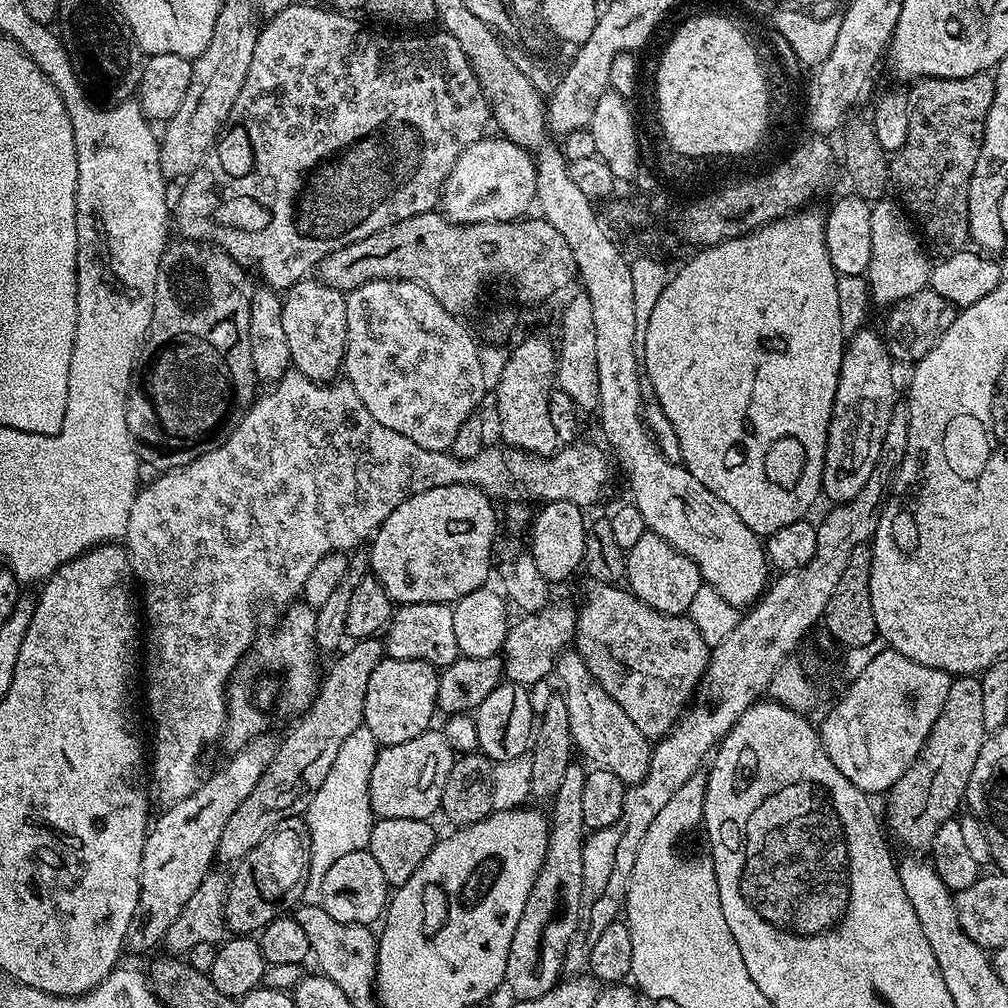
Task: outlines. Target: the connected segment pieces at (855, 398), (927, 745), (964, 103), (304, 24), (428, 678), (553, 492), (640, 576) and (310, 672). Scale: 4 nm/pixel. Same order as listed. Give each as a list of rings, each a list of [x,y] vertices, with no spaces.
[[[868,331],[855,332],[844,345],[844,357],[834,394],[834,406],[828,427],[828,449],[824,455],[822,474],[822,496],[832,504],[850,502],[850,498],[855,498],[862,491],[862,486],[866,486],[866,478],[870,478],[878,462],[878,450],[882,450],[882,438],[886,435],[886,426],[890,426],[892,410],[898,404],[896,384],[892,381],[893,358],[884,344],[883,335],[879,331]]]
[[[973,674],[971,676],[955,677],[955,679],[953,679],[953,681],[952,681],[952,685],[950,686],[950,694],[946,694],[946,702],[942,706],[942,714],[938,714],[938,722],[936,722],[934,724],[934,726],[932,727],[932,729],[930,730],[930,734],[928,735],[928,741],[924,743],[924,749],[922,749],[919,756],[916,757],[916,761],[911,766],[909,766],[909,768],[906,770],[906,774],[902,774],[902,778],[898,778],[898,782],[887,793],[886,799],[888,799],[888,816],[890,819],[892,819],[892,832],[893,833],[891,832],[891,835],[894,837],[894,840],[895,840],[894,835],[896,835],[896,840],[900,844],[924,844],[924,846],[932,845],[932,843],[934,842],[934,836],[936,834],[938,834],[938,828],[940,826],[942,826],[943,824],[945,824],[945,822],[947,822],[948,820],[953,819],[953,817],[955,817],[957,815],[957,813],[959,813],[961,811],[961,809],[959,810],[960,804],[961,804],[961,808],[962,808],[962,805],[965,803],[966,793],[968,791],[968,779],[970,778],[970,774],[974,770],[974,762],[978,762],[978,750],[982,750],[982,746],[984,745],[985,735],[986,735],[986,733],[984,730],[984,723],[982,722],[982,682],[980,681],[980,676]]]
[[[988,72],[966,78],[926,76],[915,81],[906,92],[910,130],[906,130],[906,146],[891,157],[890,184],[894,192],[896,188],[895,199],[914,221],[923,239],[941,248],[944,254],[961,251],[970,240],[968,187],[984,141],[984,123],[995,85]]]
[[[294,2],[290,6],[286,6],[286,10],[282,10],[277,16],[267,19],[268,24],[259,29],[256,37],[256,45],[254,46],[254,58],[250,58],[250,70],[246,70],[246,82],[242,82],[242,90],[238,90],[238,98],[234,102],[234,106],[228,115],[226,131],[216,141],[216,147],[208,153],[208,157],[201,162],[198,170],[194,170],[192,175],[183,181],[184,189],[180,192],[180,197],[174,200],[174,228],[176,228],[181,237],[191,238],[197,242],[215,242],[225,252],[239,254],[245,261],[253,260],[256,268],[260,271],[260,276],[265,285],[277,290],[287,290],[298,281],[305,279],[309,275],[308,272],[315,269],[330,254],[334,254],[334,250],[342,250],[342,246],[350,246],[354,242],[358,242],[362,238],[370,238],[370,234],[378,234],[378,230],[386,230],[386,226],[394,226],[394,222],[398,222],[402,218],[414,218],[414,214],[422,214],[423,212],[431,212],[440,203],[440,194],[444,190],[444,183],[450,174],[450,170],[454,170],[454,162],[458,162],[458,158],[462,154],[462,150],[466,150],[466,146],[470,146],[474,142],[478,142],[485,135],[484,127],[490,124],[490,105],[487,96],[484,94],[483,86],[478,82],[478,78],[474,74],[474,70],[470,66],[470,62],[466,58],[466,54],[462,52],[462,46],[458,44],[458,38],[454,38],[450,33],[443,30],[432,32],[429,36],[391,36],[388,32],[375,32],[372,28],[367,28],[360,20],[355,20],[355,15],[345,14],[340,10],[329,10],[327,7],[315,8],[312,4],[300,4]]]
[[[382,659],[374,666],[374,674],[370,674],[370,682],[366,682],[366,706],[364,707],[363,727],[374,734],[377,745],[404,743],[416,738],[431,729],[432,715],[437,715],[436,699],[438,698],[438,678],[440,673],[432,664],[421,660]]]
[[[304,376],[304,420],[302,418],[294,418],[294,416],[286,416],[286,400],[270,400],[270,394],[267,390],[261,391],[259,395],[255,397],[255,400],[251,404],[251,408],[239,417],[235,421],[236,429],[225,438],[224,444],[220,444],[217,448],[209,450],[205,456],[202,454],[197,455],[191,463],[183,465],[181,468],[176,468],[172,471],[161,471],[156,476],[157,480],[153,484],[148,484],[137,491],[134,502],[130,506],[130,522],[128,523],[128,529],[124,531],[123,539],[128,540],[126,543],[126,551],[128,553],[128,563],[132,565],[132,575],[140,584],[144,587],[144,612],[142,608],[142,620],[148,623],[148,636],[146,632],[146,639],[142,644],[142,676],[148,679],[148,712],[152,715],[152,744],[150,740],[150,764],[152,760],[152,776],[156,779],[156,788],[165,796],[165,801],[175,802],[178,800],[185,800],[190,794],[194,794],[194,790],[198,790],[202,783],[202,775],[200,776],[200,755],[204,752],[204,747],[207,744],[212,744],[215,740],[219,741],[224,735],[224,723],[228,721],[228,702],[226,699],[226,693],[230,681],[233,679],[232,671],[240,664],[240,659],[243,658],[247,652],[253,647],[254,641],[257,639],[258,631],[256,632],[256,619],[260,616],[260,611],[263,608],[280,608],[284,610],[289,607],[303,593],[304,583],[306,578],[310,578],[310,570],[314,570],[314,566],[318,566],[318,562],[322,562],[322,558],[331,556],[333,554],[344,554],[349,550],[356,550],[361,547],[375,533],[376,529],[380,527],[382,521],[386,518],[390,518],[390,514],[398,506],[402,506],[402,502],[406,502],[406,498],[410,498],[414,494],[422,494],[422,490],[430,490],[434,486],[454,486],[455,484],[473,484],[475,488],[481,488],[490,498],[497,498],[496,496],[504,496],[511,488],[525,488],[526,491],[532,492],[534,499],[540,501],[552,501],[552,500],[565,500],[566,502],[574,503],[583,510],[588,510],[591,504],[596,504],[600,500],[600,495],[604,492],[604,487],[608,484],[608,460],[610,464],[610,456],[603,447],[599,448],[596,444],[580,444],[581,442],[572,442],[567,446],[561,447],[559,450],[553,452],[551,456],[536,456],[529,452],[520,451],[517,448],[507,448],[504,446],[497,446],[498,448],[492,448],[492,446],[485,446],[478,454],[474,454],[474,458],[469,460],[459,460],[457,456],[453,456],[451,451],[447,452],[435,452],[434,450],[422,450],[422,446],[418,446],[418,442],[410,442],[410,438],[402,438],[402,434],[398,434],[398,430],[390,430],[386,426],[382,426],[382,422],[378,422],[378,418],[374,418],[374,414],[370,414],[370,410],[366,410],[366,406],[362,406],[362,398],[358,398],[358,394],[354,394],[354,386],[350,386],[347,379],[340,378],[335,382],[321,382],[319,380],[311,380]]]
[[[645,530],[637,540],[631,541],[626,559],[626,584],[628,582],[633,596],[661,614],[683,616],[687,613],[690,602],[694,602],[694,594],[698,594],[702,586],[700,567],[689,556],[670,546],[666,538]]]
[[[296,602],[281,616],[284,617],[280,620],[280,628],[274,629],[269,636],[261,635],[255,641],[254,652],[257,652],[256,660],[262,667],[284,675],[284,700],[296,714],[300,714],[312,704],[312,699],[316,697],[322,683],[322,664],[320,668],[319,662],[316,661],[316,612],[309,605]]]

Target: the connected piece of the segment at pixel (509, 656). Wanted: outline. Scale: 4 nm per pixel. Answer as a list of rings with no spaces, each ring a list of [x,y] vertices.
[[[549,602],[542,608],[521,615],[521,620],[511,625],[505,634],[502,649],[502,672],[511,683],[531,686],[540,680],[548,680],[553,675],[556,659],[575,641],[575,607],[568,604]]]

